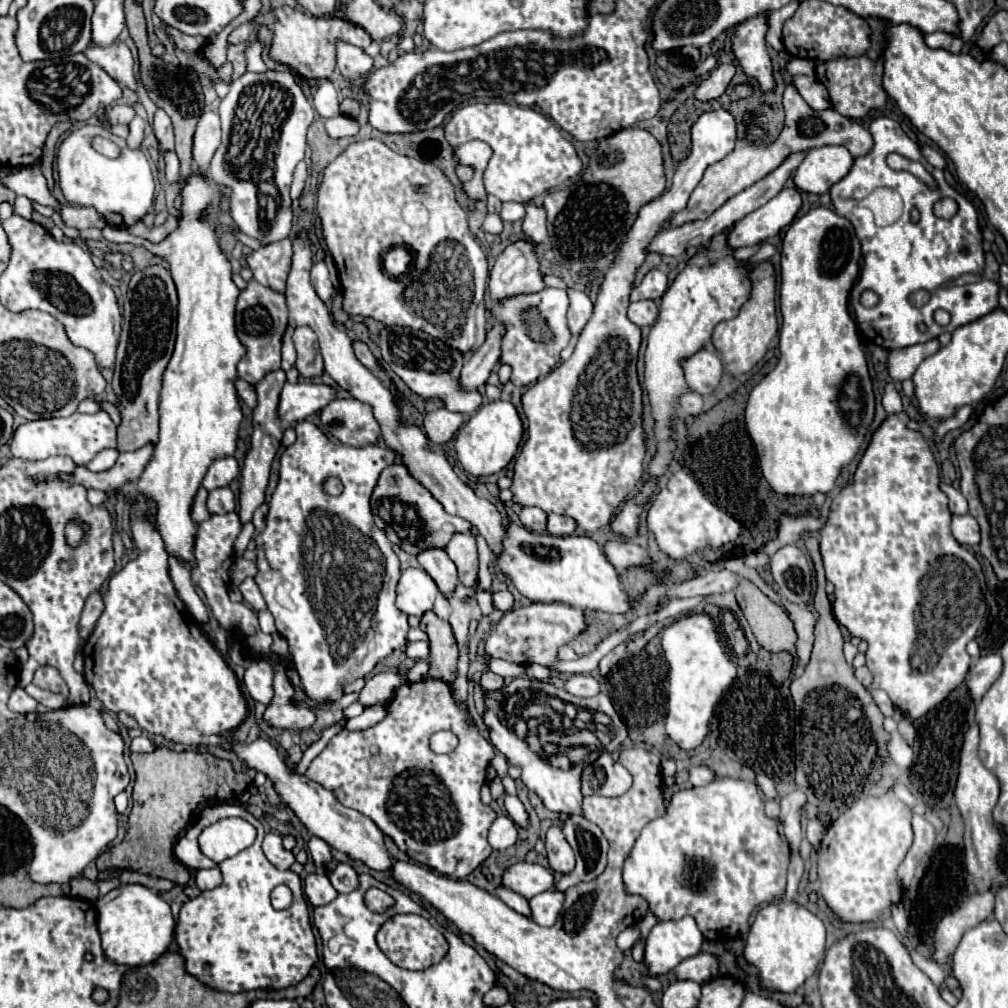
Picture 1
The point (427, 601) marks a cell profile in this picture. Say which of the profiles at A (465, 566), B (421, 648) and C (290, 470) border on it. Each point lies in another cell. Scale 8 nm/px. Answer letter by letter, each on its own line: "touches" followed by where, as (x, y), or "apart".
A: apart
B: apart
C: touches (395, 596)

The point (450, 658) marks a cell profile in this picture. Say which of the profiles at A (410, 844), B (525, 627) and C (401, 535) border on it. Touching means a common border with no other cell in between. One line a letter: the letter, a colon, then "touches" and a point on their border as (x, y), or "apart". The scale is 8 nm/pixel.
A: touches (439, 678)
B: apart
C: apart

